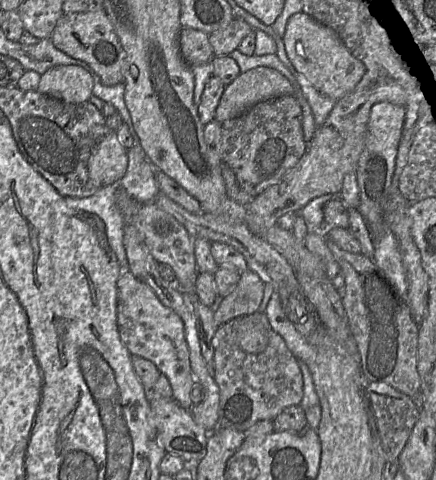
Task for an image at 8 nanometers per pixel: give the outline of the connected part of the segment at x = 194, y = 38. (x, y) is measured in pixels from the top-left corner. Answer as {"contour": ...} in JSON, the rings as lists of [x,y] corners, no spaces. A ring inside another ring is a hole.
{"contour":[[[181,29],[179,47],[184,61],[190,67],[211,62],[215,57],[209,42],[209,34],[196,29]]]}

